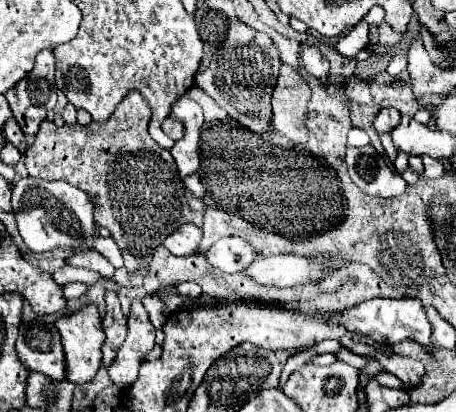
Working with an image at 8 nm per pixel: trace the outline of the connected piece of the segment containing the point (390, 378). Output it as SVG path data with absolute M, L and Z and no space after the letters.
M382 370L380 373L378 373L376 376L376 379L381 385L384 385L390 388L409 391L408 389L403 387L403 384L396 376L391 375L391 373L388 373L385 370Z

